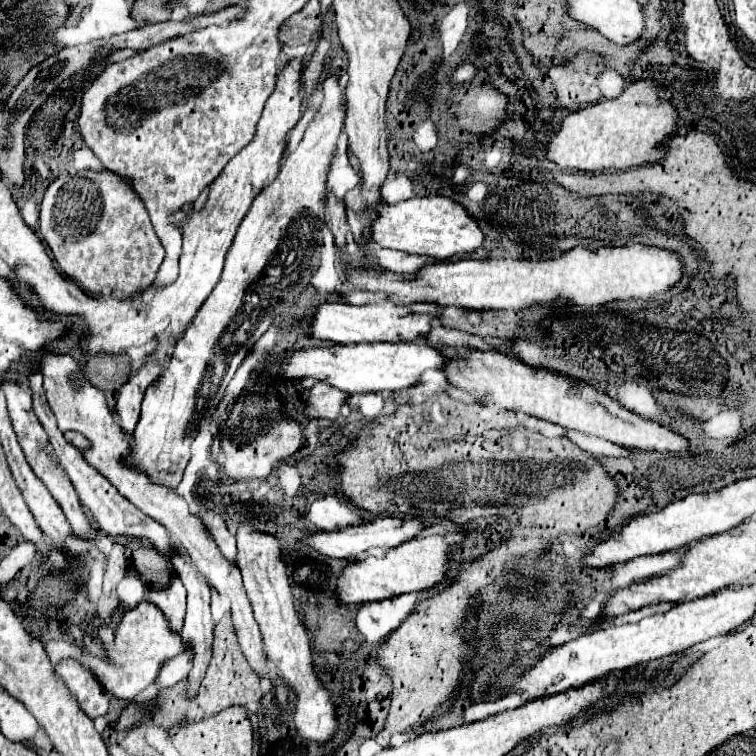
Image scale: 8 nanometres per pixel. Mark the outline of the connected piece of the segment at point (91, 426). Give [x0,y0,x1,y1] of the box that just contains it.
[42,354,288,706]

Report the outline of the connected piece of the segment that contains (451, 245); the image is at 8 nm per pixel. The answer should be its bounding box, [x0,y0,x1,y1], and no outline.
[370,196,484,260]

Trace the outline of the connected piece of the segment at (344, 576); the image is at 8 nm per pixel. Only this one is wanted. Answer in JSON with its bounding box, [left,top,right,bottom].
[334,528,466,606]

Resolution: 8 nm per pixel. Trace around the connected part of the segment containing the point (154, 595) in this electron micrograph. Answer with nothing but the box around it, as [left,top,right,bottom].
[146,576,186,632]

